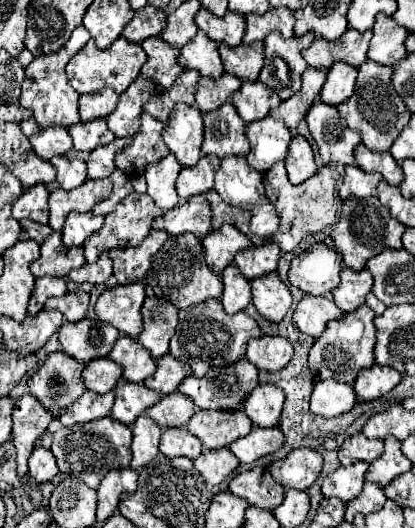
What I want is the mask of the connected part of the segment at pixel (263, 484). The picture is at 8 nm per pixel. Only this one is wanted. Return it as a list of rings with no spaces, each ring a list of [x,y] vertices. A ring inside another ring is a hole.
[[[255,467],[251,471],[239,473],[231,479],[229,491],[243,497],[249,505],[273,511],[273,507],[283,503],[285,489],[271,477],[267,467]]]

